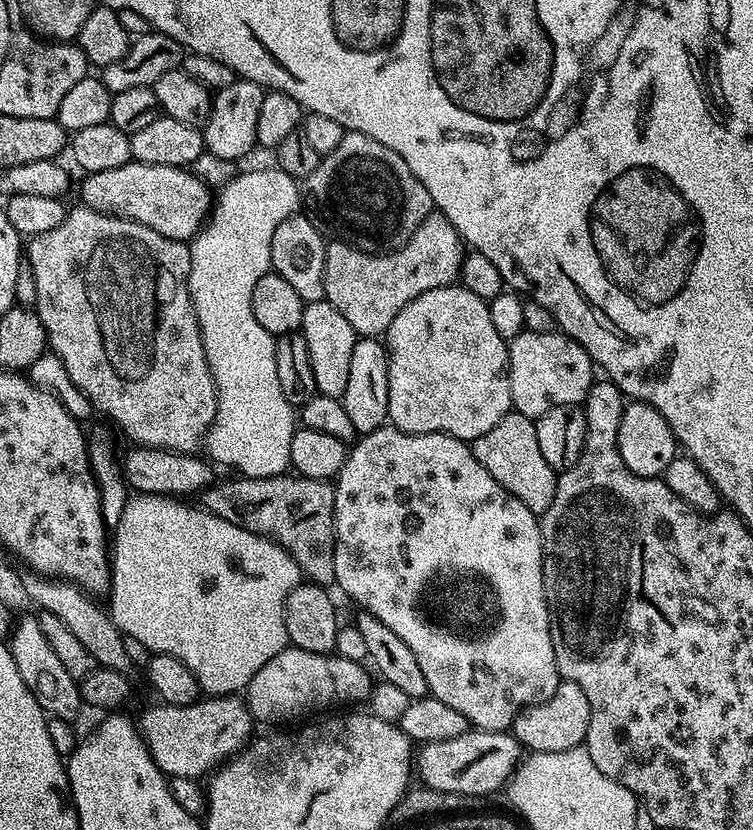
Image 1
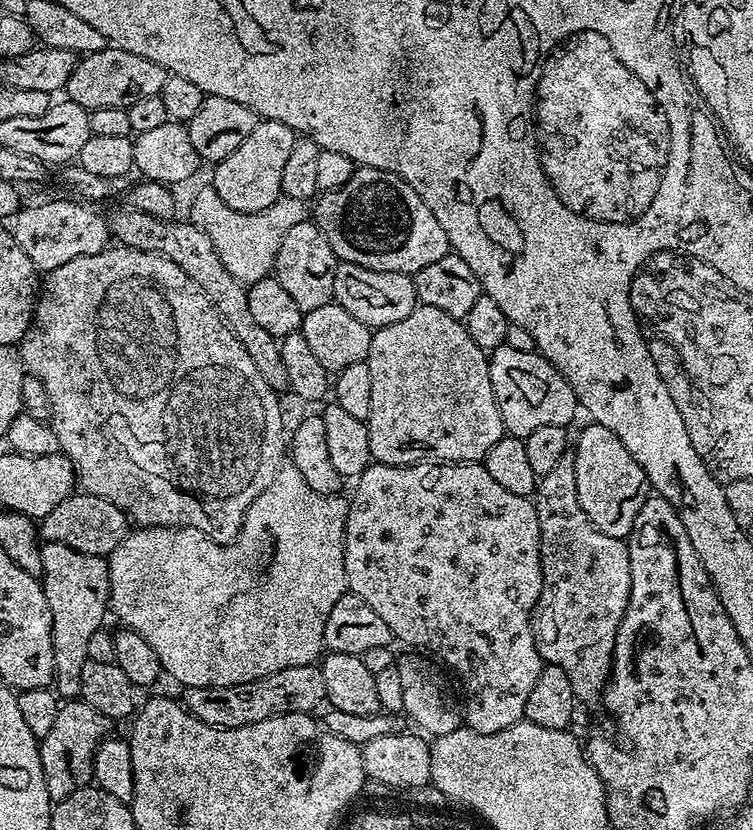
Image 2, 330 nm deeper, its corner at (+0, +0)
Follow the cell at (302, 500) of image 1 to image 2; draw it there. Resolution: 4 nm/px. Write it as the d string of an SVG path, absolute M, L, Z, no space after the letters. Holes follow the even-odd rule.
M83 490L67 496L50 514L39 521L38 532L47 543L65 544L74 550L82 550L82 554L94 554L105 558L128 537L130 517L124 509L119 508L101 496L92 496Z

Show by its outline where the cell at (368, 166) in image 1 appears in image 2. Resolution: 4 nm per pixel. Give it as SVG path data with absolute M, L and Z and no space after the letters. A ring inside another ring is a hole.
M357 167L356 172L348 182L343 183L342 186L338 186L336 190L319 193L314 200L314 222L322 230L326 242L330 242L330 250L334 250L337 261L345 264L357 264L366 270L415 274L418 270L422 270L422 266L431 266L433 262L438 262L438 258L449 255L450 252L446 230L442 230L438 218L434 218L434 214L430 214L430 206L426 206L426 202L422 202L422 198L414 190L414 186L407 184L398 174L387 172L386 170L378 170L377 168Z

